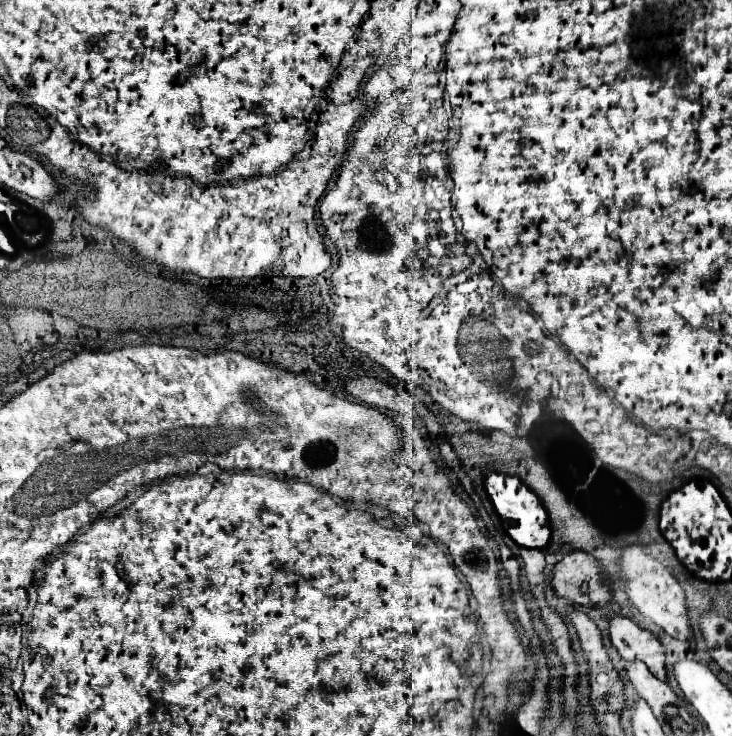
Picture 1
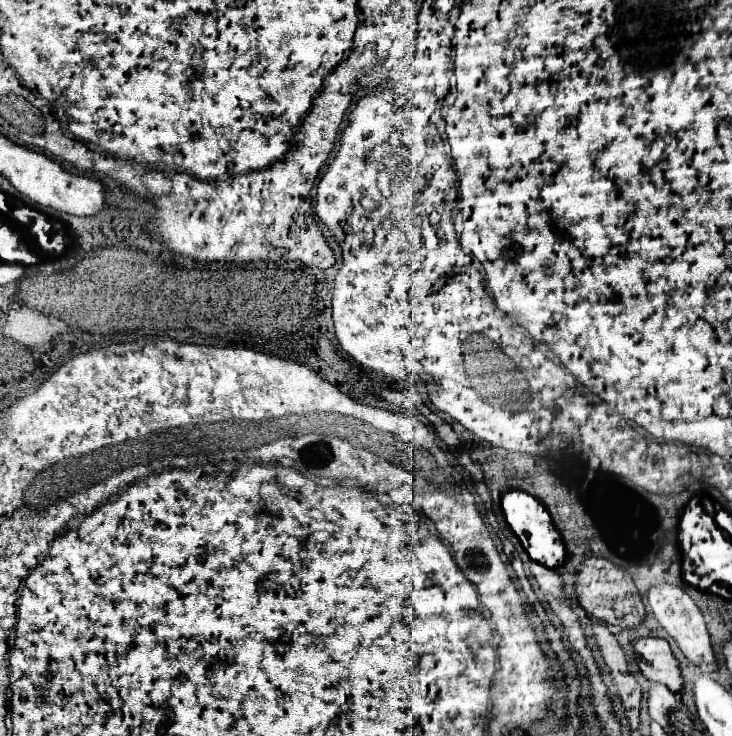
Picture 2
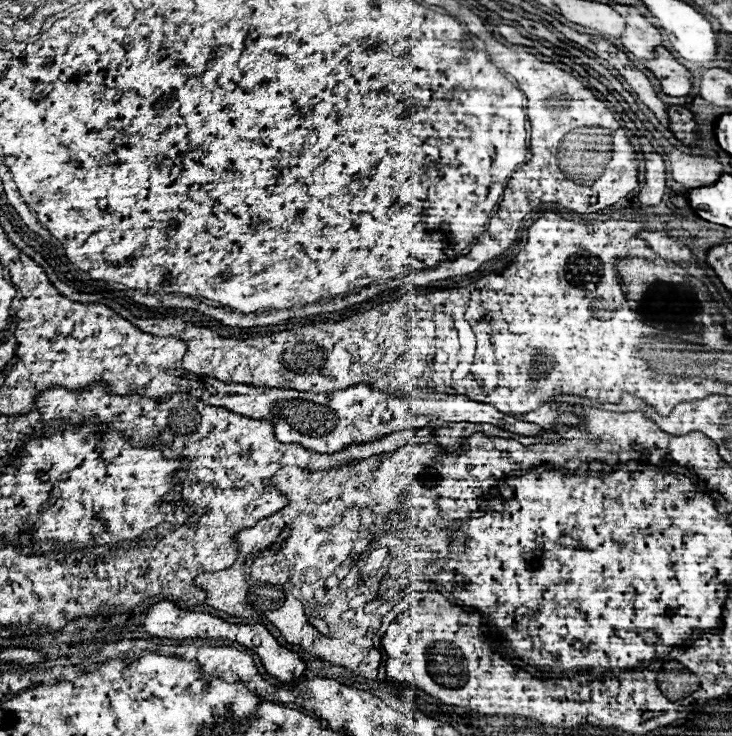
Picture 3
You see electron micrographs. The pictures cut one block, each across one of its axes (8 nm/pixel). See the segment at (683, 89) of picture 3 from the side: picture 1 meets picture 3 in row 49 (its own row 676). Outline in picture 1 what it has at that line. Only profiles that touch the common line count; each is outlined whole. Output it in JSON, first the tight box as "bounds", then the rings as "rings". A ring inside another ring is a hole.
{"bounds":[608,616,666,680],"rings":[[[610,616],[608,634],[612,646],[624,660],[642,660],[656,678],[666,680],[664,648],[652,632],[640,628],[630,618]]]}

